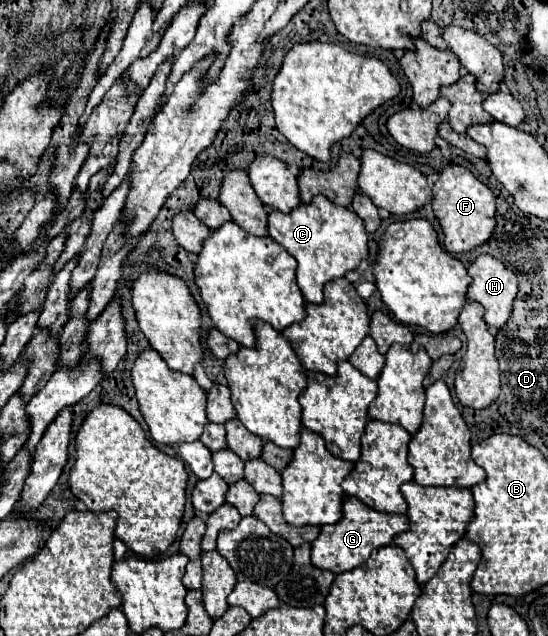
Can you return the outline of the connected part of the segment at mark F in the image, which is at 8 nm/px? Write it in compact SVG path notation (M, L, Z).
M446 166L432 188L432 208L446 234L444 246L448 252L470 252L486 244L496 228L496 200L488 186L484 186L470 170L462 166Z

